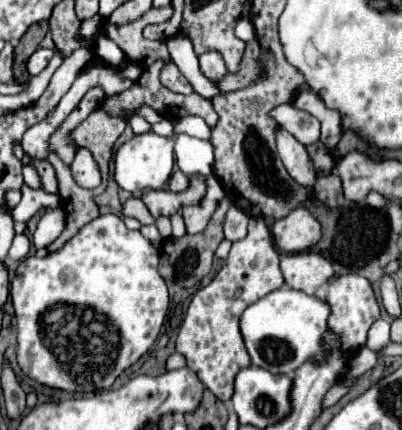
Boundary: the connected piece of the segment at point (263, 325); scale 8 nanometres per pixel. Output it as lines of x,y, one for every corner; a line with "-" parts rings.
289,288
273,290
267,296
263,296
261,300
253,302
241,314
241,336
243,336
247,352
251,356
251,364
259,366
263,370
269,370
273,374
291,376
305,360
309,360
309,358
321,360
321,344
319,344
319,340
323,336
327,336
327,338
331,336
327,332
327,316
329,316
327,302
317,300
315,296
307,296
305,292
299,292
299,290
289,290

